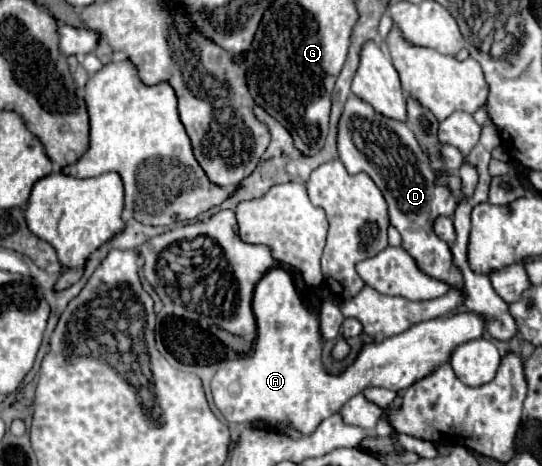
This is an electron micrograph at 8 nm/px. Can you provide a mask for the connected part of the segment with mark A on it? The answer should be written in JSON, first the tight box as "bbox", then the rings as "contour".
{"bbox":[212,267,486,437],"contour":[[[274,267],[272,271],[260,279],[252,299],[258,323],[254,353],[220,363],[220,369],[212,377],[214,403],[226,421],[232,423],[262,421],[270,427],[288,423],[288,427],[304,437],[312,435],[324,419],[338,413],[364,387],[408,389],[440,365],[450,363],[450,355],[458,345],[482,337],[486,329],[484,317],[472,311],[424,321],[382,343],[364,345],[356,361],[342,375],[334,377],[322,369],[322,337],[316,315],[302,303],[292,275],[284,273],[284,267]]]}

